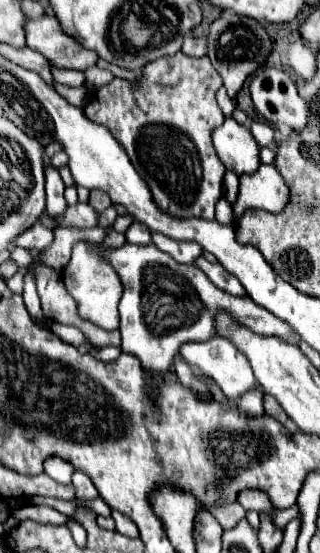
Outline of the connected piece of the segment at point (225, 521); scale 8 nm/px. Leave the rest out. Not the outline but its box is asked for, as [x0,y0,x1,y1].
[208,502,246,528]

